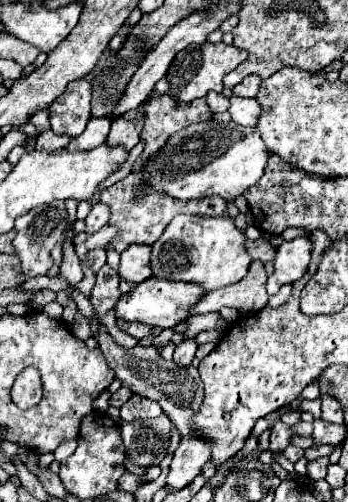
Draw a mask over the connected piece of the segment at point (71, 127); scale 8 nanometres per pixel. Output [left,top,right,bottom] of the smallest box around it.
[50,79,92,137]

